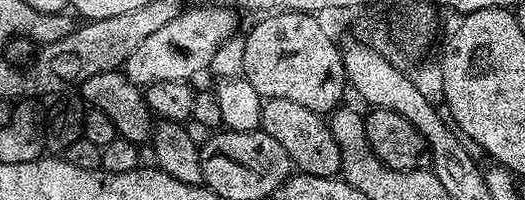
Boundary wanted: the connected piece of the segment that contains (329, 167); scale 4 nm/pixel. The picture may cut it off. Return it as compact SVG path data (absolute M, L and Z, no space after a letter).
M268 98L262 101L260 122L260 131L284 146L284 154L288 154L291 165L297 171L332 177L341 173L340 148L336 146L336 138L332 138L332 130L323 113L308 110L308 106L299 106L296 102L288 102L288 98Z

